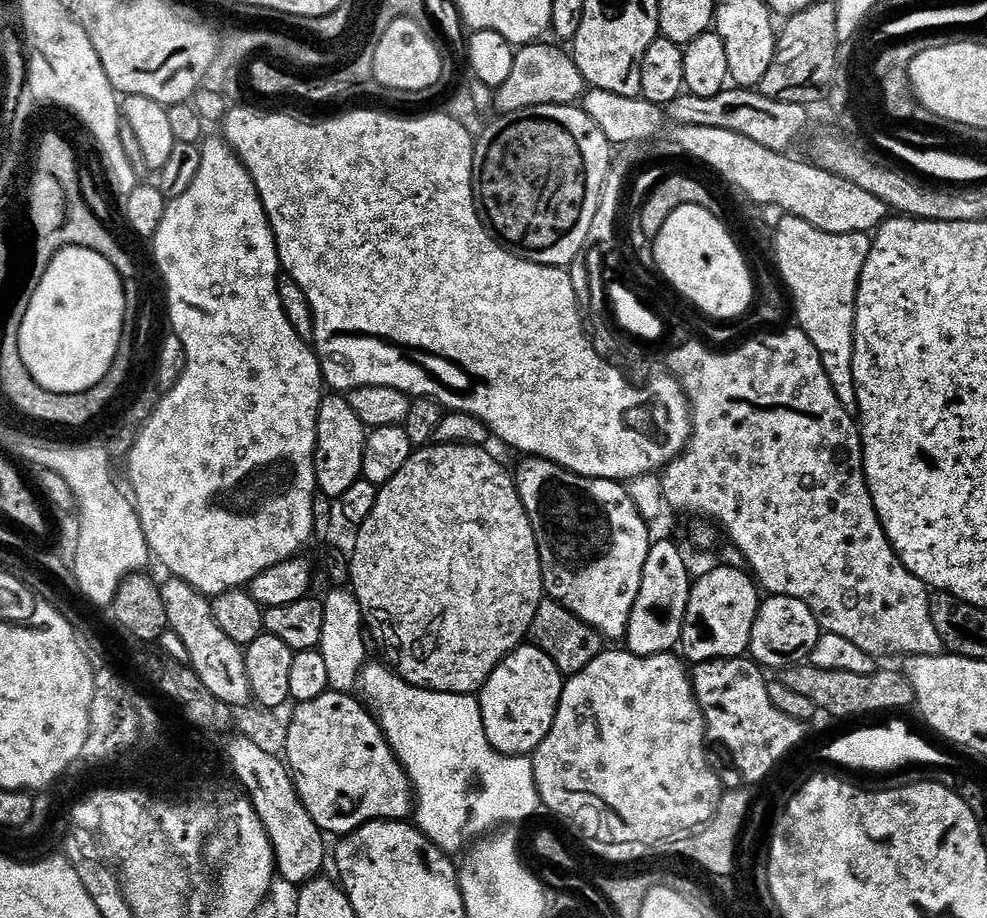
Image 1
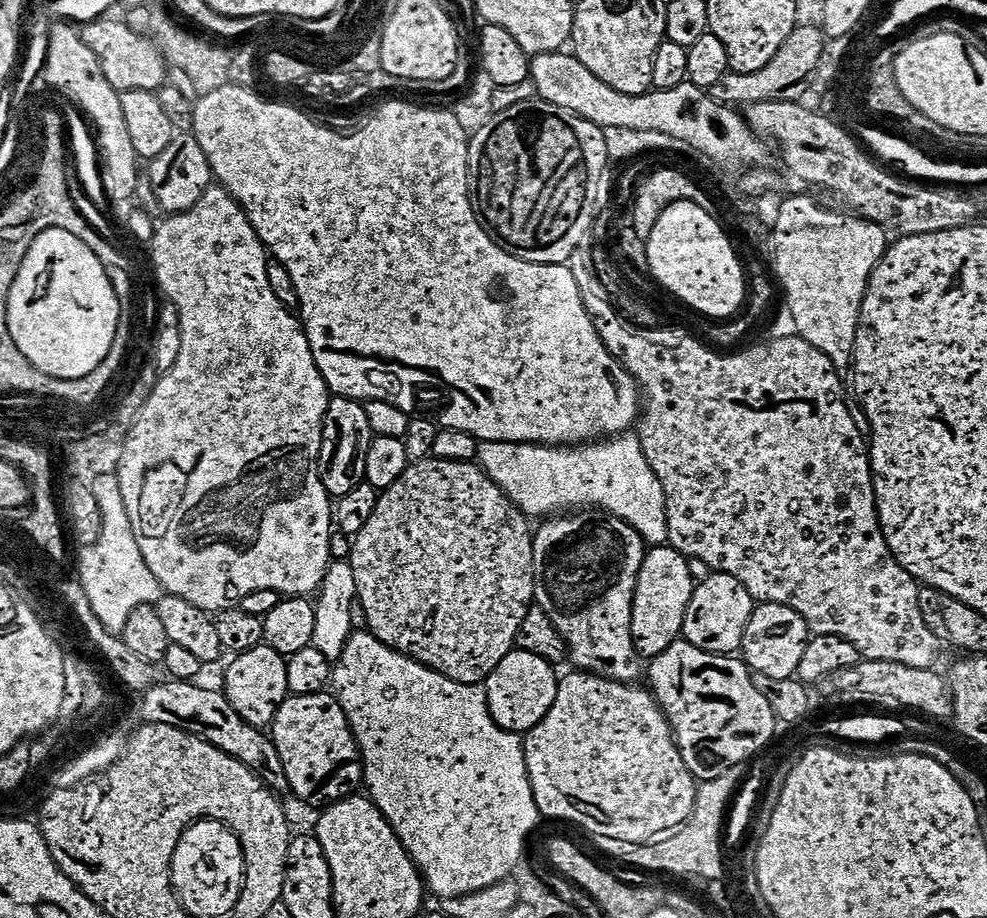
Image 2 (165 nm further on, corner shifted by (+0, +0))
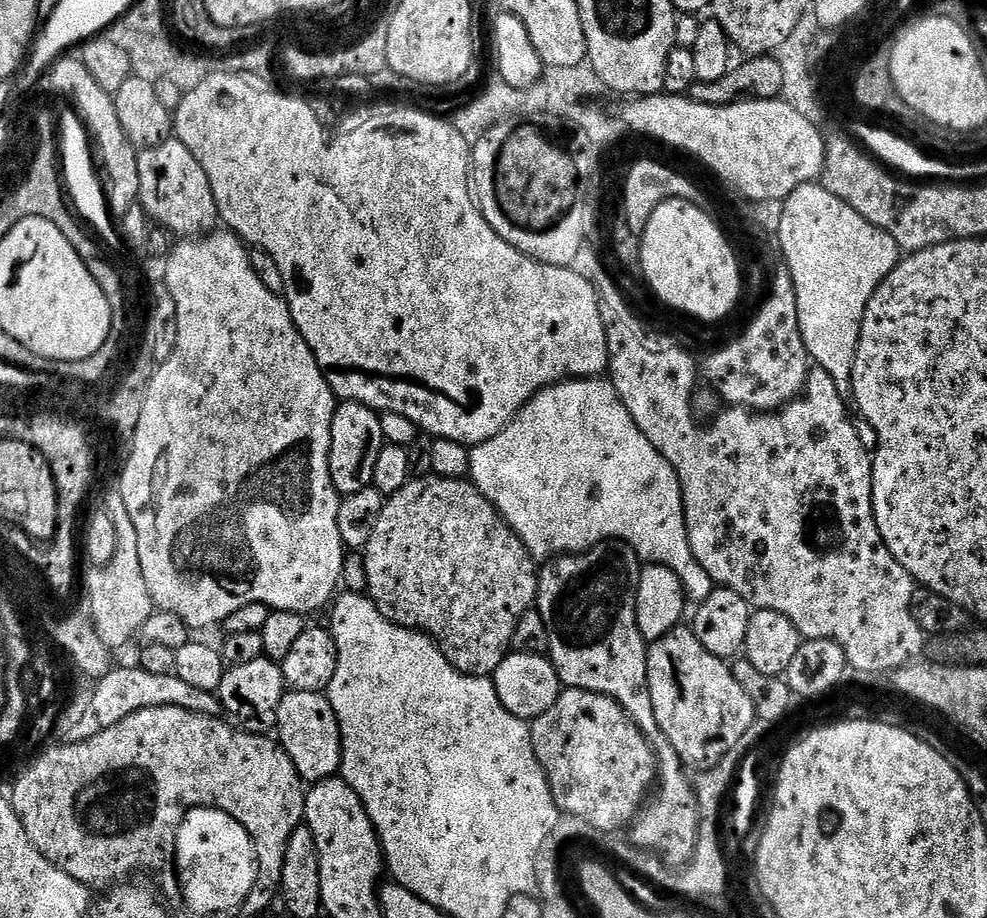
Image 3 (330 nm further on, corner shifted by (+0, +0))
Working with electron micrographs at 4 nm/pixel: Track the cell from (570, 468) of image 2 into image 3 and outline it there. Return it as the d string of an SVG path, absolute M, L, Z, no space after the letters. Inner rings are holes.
M607 379L566 380L562 384L552 384L549 388L543 388L541 392L537 392L536 397L530 403L524 405L524 409L497 436L475 445L471 449L471 454L471 483L475 484L476 489L492 503L496 511L500 513L501 520L511 521L514 514L519 514L523 508L529 508L531 504L601 504L607 506L613 514L629 508L633 513L635 513L634 511L637 512L637 516L634 516L636 535L631 541L631 546L640 555L641 561L664 564L670 570L674 570L674 574L678 574L678 578L684 583L684 591L689 601L699 602L710 598L714 585L710 574L706 574L706 570L702 568L698 558L694 558L692 553L692 546L688 537L688 526L684 520L684 495L680 489L678 474L671 462L666 458L662 458L662 454L658 454L658 450L654 450L654 446L646 438L646 434L636 425L630 410L626 408L622 398L617 394L616 387Z

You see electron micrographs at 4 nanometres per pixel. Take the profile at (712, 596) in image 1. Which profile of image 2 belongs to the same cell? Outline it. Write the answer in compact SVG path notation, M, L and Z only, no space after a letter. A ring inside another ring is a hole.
M712 572L692 589L690 606L686 606L686 618L682 639L698 650L713 652L715 656L731 656L744 647L746 626L752 617L754 601L750 590L730 574Z

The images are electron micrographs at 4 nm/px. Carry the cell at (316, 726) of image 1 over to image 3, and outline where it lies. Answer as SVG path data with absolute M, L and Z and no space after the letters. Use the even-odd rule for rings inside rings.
M287 691L279 706L279 722L276 727L279 743L287 750L302 780L317 784L333 779L343 767L344 747L341 738L340 719L333 703L321 692Z

